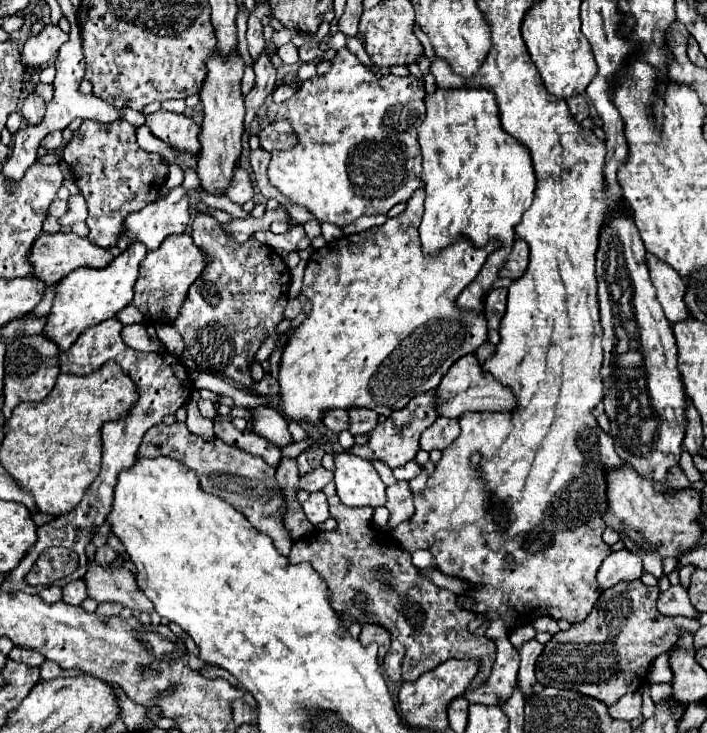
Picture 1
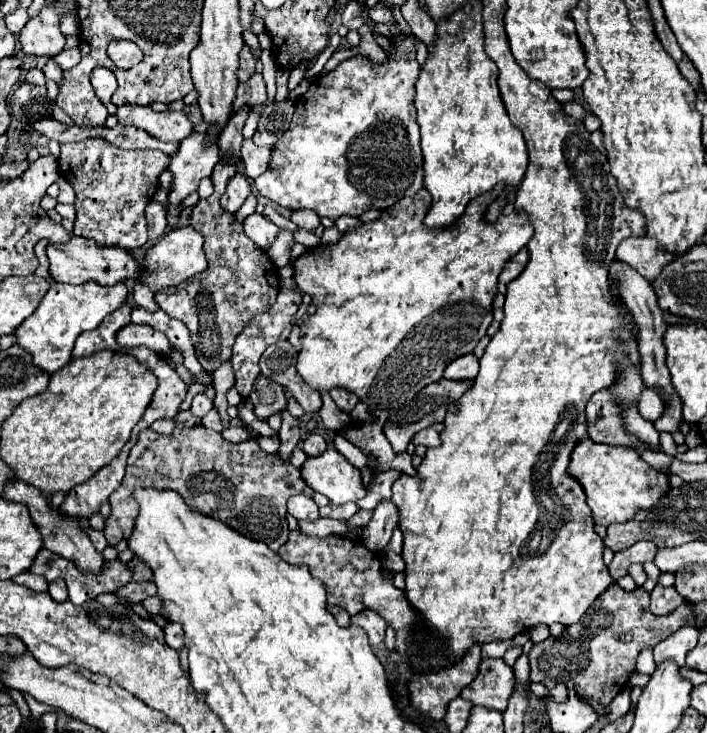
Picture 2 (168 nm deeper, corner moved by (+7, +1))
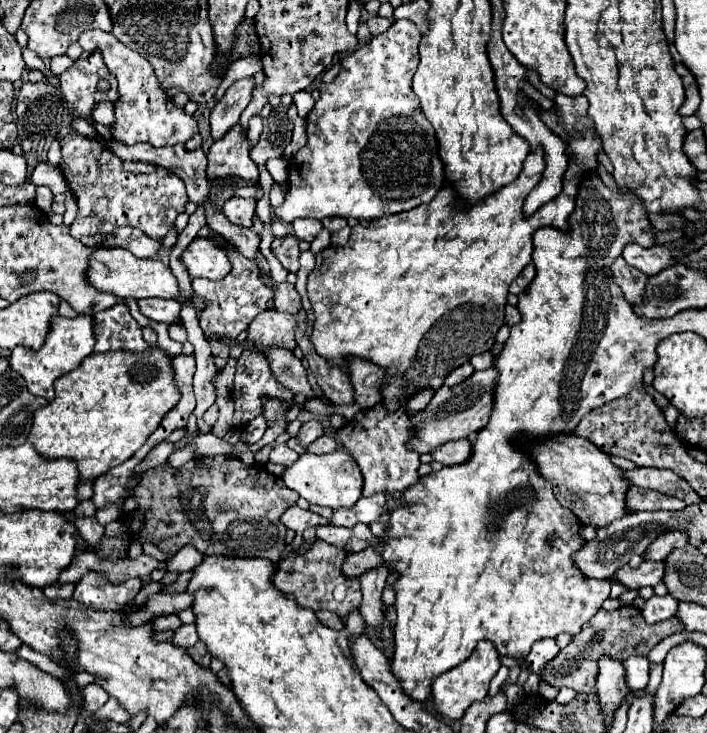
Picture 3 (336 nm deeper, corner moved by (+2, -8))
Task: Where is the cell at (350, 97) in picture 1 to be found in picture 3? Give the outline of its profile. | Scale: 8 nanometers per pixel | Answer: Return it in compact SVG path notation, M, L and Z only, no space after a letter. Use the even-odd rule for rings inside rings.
M395 19L393 25L385 31L385 33L379 33L375 35L367 45L355 49L351 55L343 57L341 61L341 73L337 75L337 79L329 85L323 85L321 87L321 97L315 101L313 109L309 111L307 115L307 145L301 147L291 159L289 159L289 187L285 191L285 201L273 209L275 217L285 221L285 223L291 223L293 219L297 217L313 217L313 219L325 219L325 217L355 217L355 219L377 219L381 215L389 215L389 213L401 213L401 211L409 211L413 207L419 207L421 203L429 203L437 191L443 187L443 163L437 155L437 139L435 139L435 131L431 127L431 123L421 115L419 111L419 101L411 89L411 79L417 71L417 63L419 63L419 39L421 39L421 33L419 29L407 21L407 19ZM413 117L415 121L415 131L409 131L405 129L403 123L399 123L401 119L409 119Z

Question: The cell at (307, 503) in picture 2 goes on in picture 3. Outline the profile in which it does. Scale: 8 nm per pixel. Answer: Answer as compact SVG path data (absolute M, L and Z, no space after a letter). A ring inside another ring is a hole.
M297 505L289 507L283 515L281 521L287 525L287 529L293 529L297 533L303 533L307 527L315 527L315 525L327 525L329 521L309 509L301 509Z

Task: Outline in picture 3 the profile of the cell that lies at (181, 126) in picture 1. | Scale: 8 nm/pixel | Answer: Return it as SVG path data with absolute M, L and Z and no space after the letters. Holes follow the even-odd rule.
M101 29L85 31L79 37L79 45L83 49L99 49L103 53L103 61L107 69L117 77L119 81L119 101L115 103L115 125L113 125L113 137L133 145L137 141L151 143L155 147L163 145L179 145L187 143L197 133L197 123L193 117L185 115L183 109L175 107L171 99L159 91L153 67L143 59L139 53L127 49L123 43L119 43L111 33L105 33Z

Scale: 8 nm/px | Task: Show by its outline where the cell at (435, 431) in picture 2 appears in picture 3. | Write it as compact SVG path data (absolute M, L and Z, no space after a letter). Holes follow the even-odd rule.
M457 439L455 443L445 443L443 447L437 447L431 451L433 459L443 465L457 465L461 461L467 461L467 455L471 453L469 439Z

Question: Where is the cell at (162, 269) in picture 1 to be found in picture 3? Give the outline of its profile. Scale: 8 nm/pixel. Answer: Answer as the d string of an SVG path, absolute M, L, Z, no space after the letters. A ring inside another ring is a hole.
M195 237L181 253L181 261L189 271L191 279L207 277L211 281L223 279L231 271L231 263L215 243L203 237Z

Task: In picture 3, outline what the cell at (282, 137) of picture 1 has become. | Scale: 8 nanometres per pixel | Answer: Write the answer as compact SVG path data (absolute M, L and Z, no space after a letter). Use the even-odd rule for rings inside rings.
M283 107L271 111L271 115L267 119L263 119L261 139L251 149L251 159L261 167L261 185L263 185L263 189L269 189L271 183L273 183L269 171L263 169L265 161L283 155L285 147L291 141L291 133L293 133L293 121L287 117Z

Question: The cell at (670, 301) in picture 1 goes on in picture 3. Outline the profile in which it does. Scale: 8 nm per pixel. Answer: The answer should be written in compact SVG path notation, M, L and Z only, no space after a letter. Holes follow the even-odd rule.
M633 243L623 249L621 257L625 257L625 261L631 267L637 267L647 277L657 275L659 271L663 271L665 267L669 267L673 263L673 255L671 255L669 247L665 247L665 245L655 245L655 247L645 249L645 247Z

